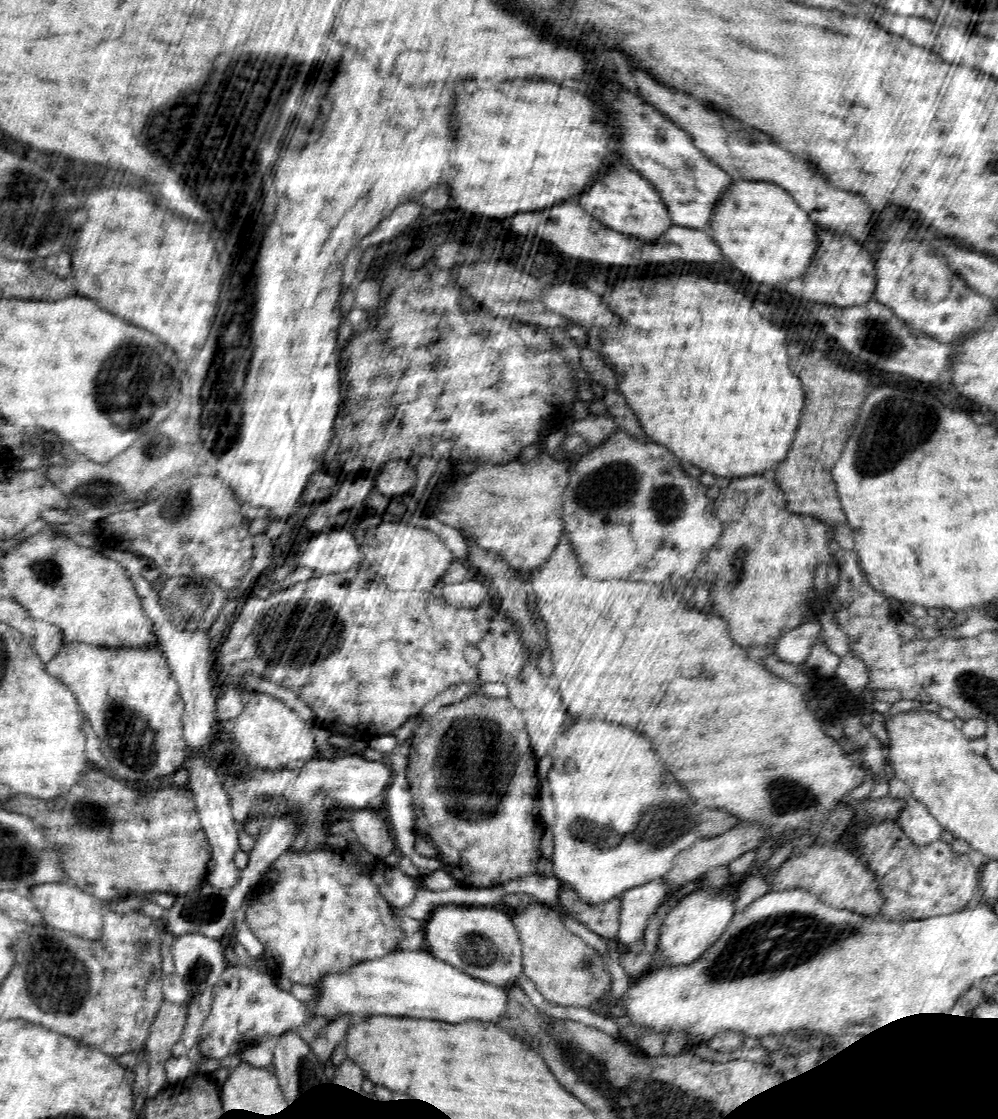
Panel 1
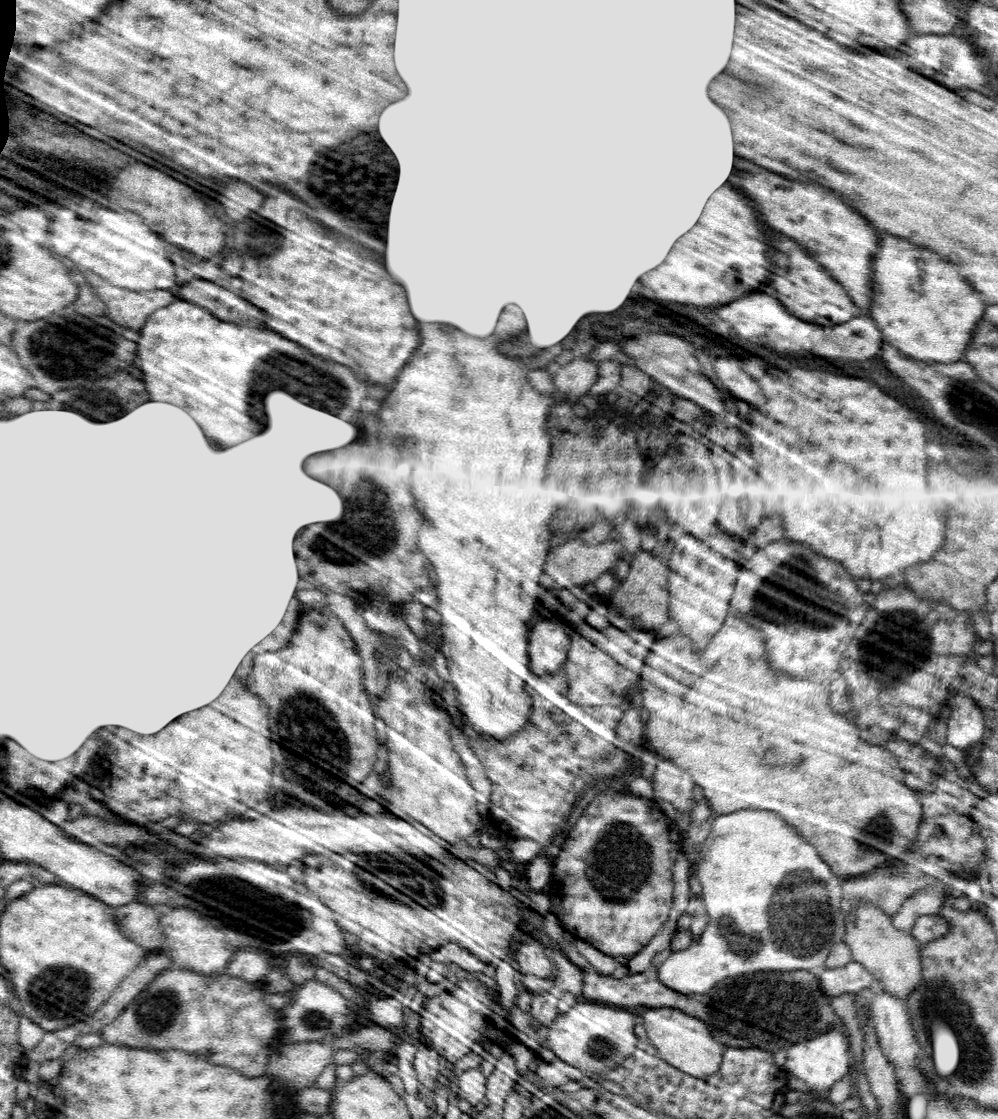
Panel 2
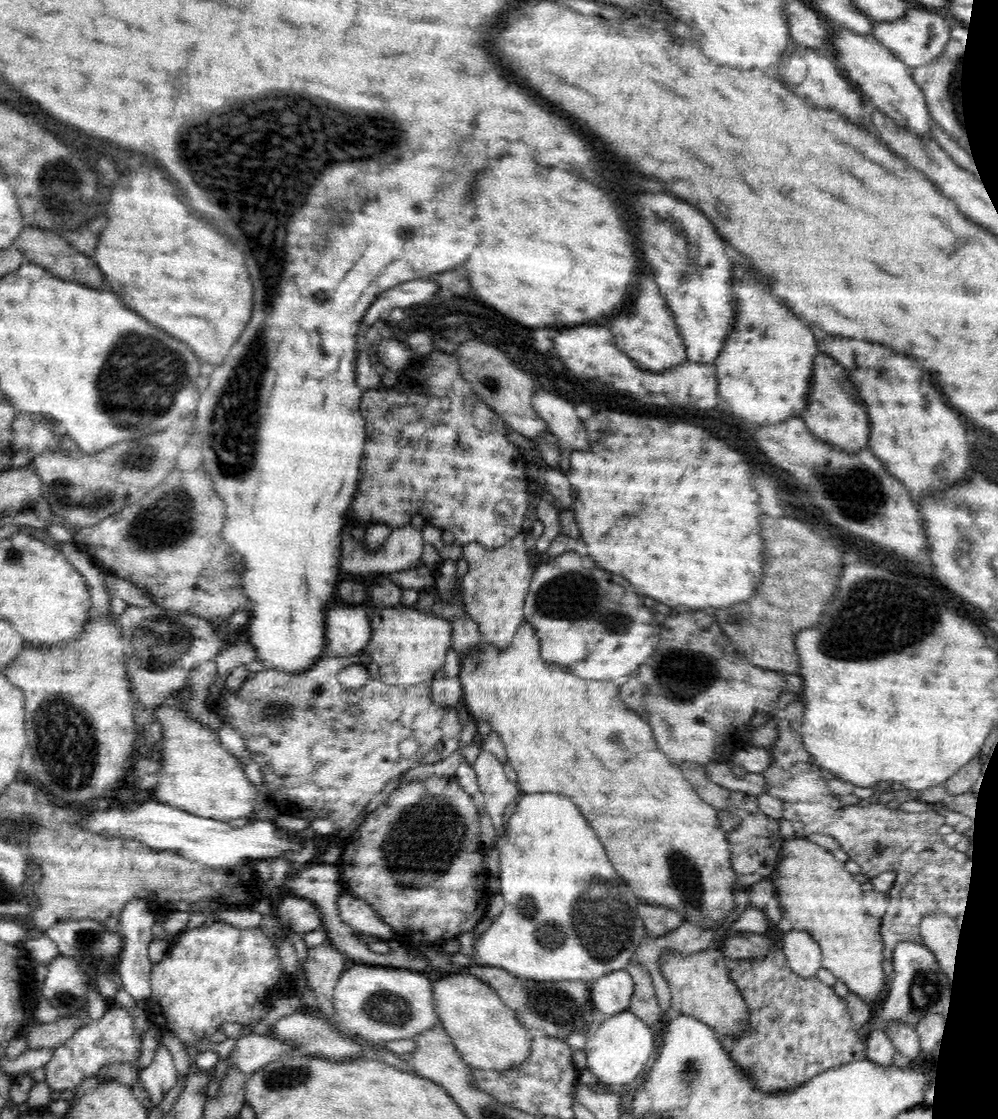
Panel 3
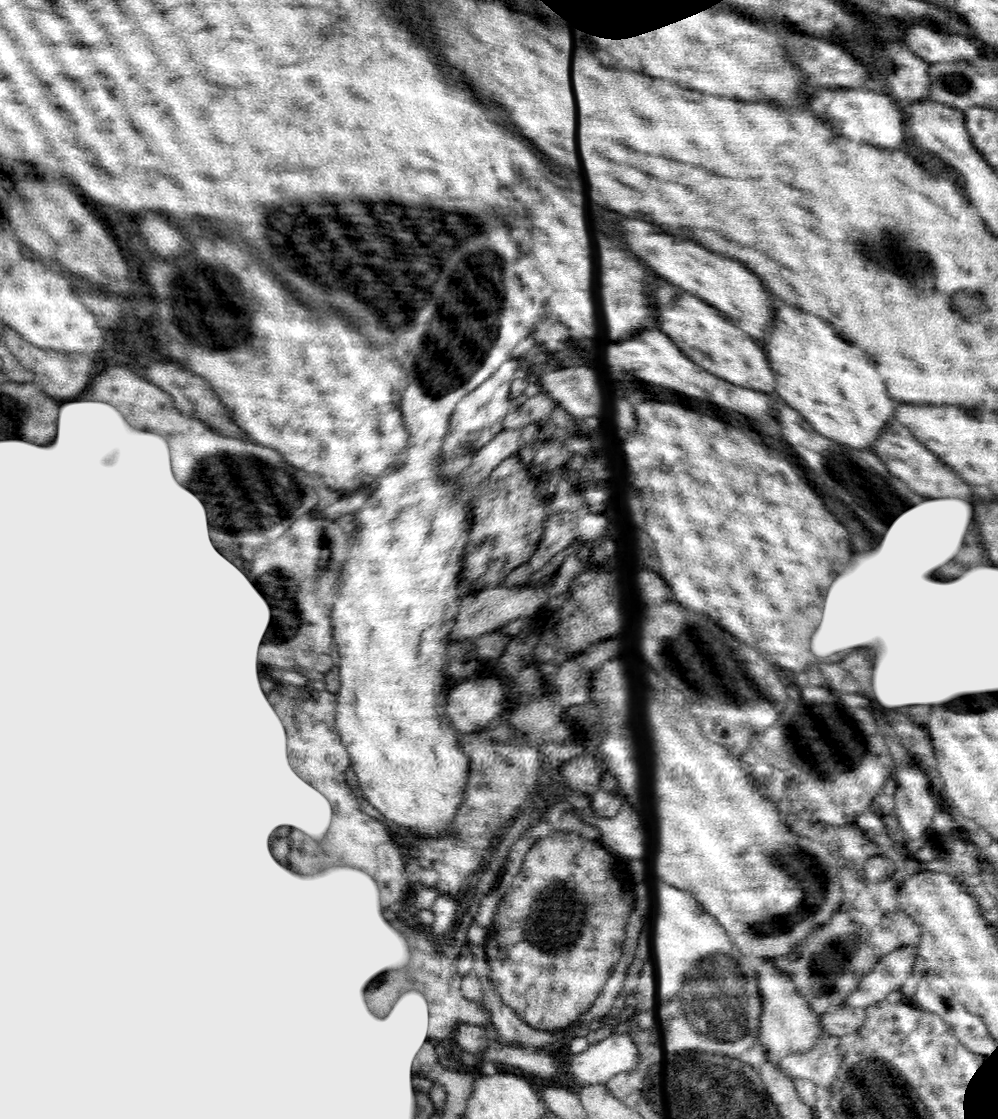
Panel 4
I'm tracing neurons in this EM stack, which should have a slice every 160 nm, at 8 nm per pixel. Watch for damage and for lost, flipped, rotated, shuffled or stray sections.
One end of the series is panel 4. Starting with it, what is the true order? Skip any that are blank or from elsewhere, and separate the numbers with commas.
4, 2, 3, 1

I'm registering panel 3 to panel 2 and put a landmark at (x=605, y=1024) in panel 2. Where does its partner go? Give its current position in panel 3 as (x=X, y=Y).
(x=381, y=981)

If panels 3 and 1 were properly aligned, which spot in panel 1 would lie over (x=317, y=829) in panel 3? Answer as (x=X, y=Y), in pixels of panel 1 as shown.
(x=372, y=745)

